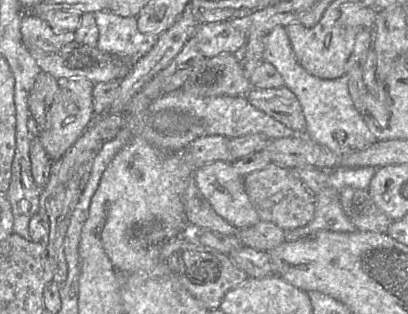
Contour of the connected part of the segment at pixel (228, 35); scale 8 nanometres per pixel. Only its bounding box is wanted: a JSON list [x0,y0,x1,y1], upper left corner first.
[193,21,247,58]

